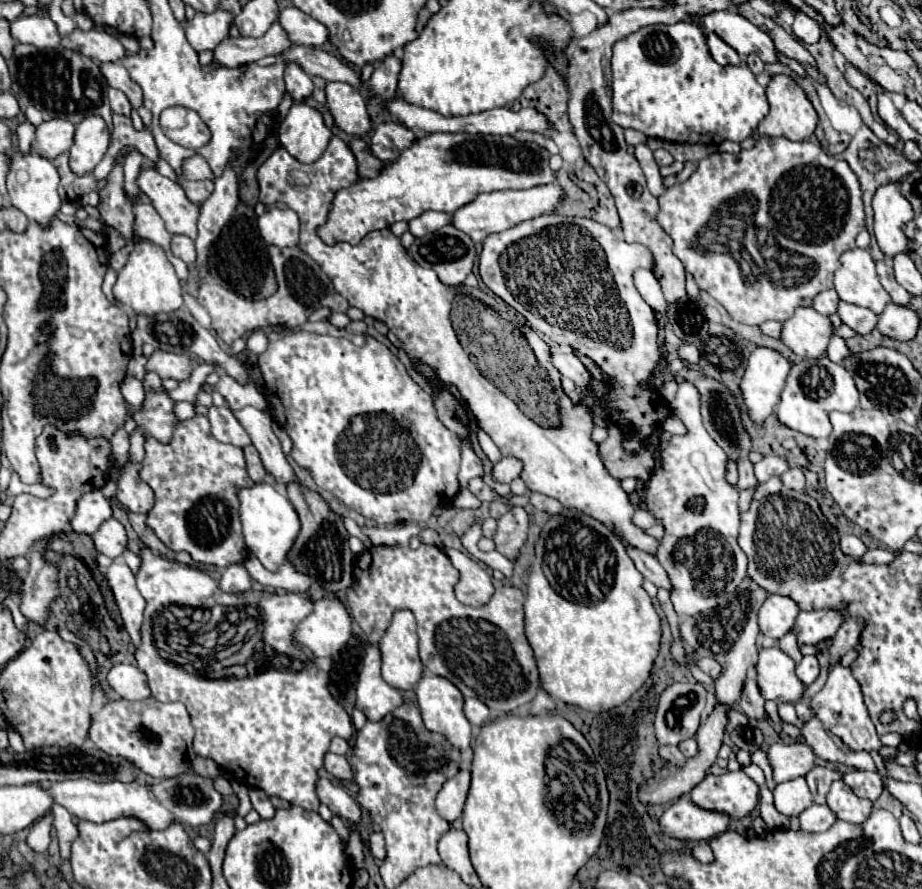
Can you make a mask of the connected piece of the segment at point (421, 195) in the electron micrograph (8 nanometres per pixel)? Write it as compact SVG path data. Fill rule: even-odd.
M431 133L423 139L417 139L411 147L403 149L399 157L391 163L385 163L377 177L359 179L357 183L339 189L327 213L327 221L317 227L317 235L323 243L351 243L357 245L367 233L381 231L391 227L395 221L409 221L423 211L443 211L453 213L459 205L467 205L475 193L489 193L501 189L529 189L535 185L553 183L555 175L547 165L549 153L537 147L535 143L519 143L511 135L469 135L469 133Z

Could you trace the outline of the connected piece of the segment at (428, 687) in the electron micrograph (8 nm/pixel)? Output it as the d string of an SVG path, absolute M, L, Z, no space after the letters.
M425 675L417 683L415 693L417 693L417 701L419 701L419 709L421 709L425 727L433 733L441 733L459 751L465 751L471 745L471 725L465 719L463 695L459 693L459 689L455 689L455 685L451 685L451 681L447 681L443 677L427 677Z

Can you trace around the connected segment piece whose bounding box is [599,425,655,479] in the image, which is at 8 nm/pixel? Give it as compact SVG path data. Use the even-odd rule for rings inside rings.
M613 425L609 429L609 437L599 445L599 453L607 465L607 471L617 479L649 479L655 465L653 453L649 449L639 449L637 453L631 453L623 447L623 439L625 431Z

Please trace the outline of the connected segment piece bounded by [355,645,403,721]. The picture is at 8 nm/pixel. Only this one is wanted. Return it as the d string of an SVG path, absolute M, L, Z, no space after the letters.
M373 645L367 647L355 693L357 693L355 707L363 711L365 717L369 717L369 721L381 721L387 713L403 705L401 693L383 681L380 651Z

